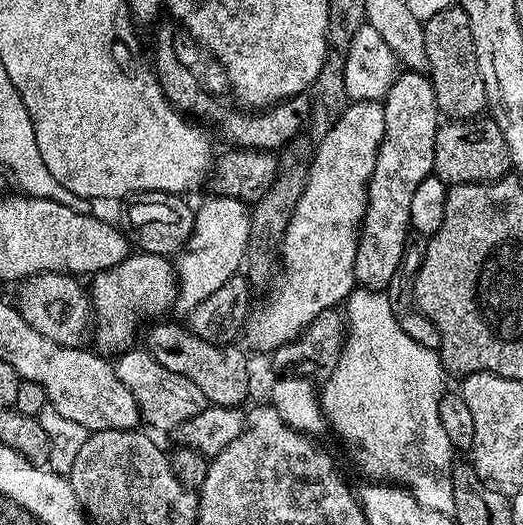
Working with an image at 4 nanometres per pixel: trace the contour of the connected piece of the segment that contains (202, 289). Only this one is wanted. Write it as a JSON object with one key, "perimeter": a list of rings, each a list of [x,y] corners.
{"perimeter":[[[212,195],[195,210],[192,238],[184,244],[174,261],[178,296],[174,302],[175,312],[187,315],[202,299],[207,299],[226,283],[226,279],[241,272],[248,256],[248,240],[252,230],[249,206],[238,199]]]}

